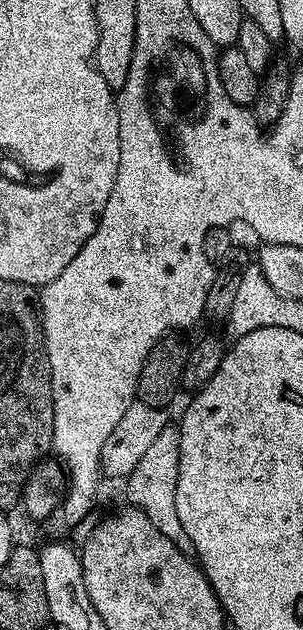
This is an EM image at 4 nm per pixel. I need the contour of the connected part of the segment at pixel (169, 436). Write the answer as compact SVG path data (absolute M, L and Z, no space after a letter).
M169 424L156 437L156 441L151 444L148 452L136 464L132 472L124 479L126 485L126 498L133 509L144 512L148 520L161 534L168 536L172 544L180 552L193 555L194 545L192 540L184 532L184 524L180 524L180 516L176 512L176 480L180 472L180 436L178 435L178 426Z

